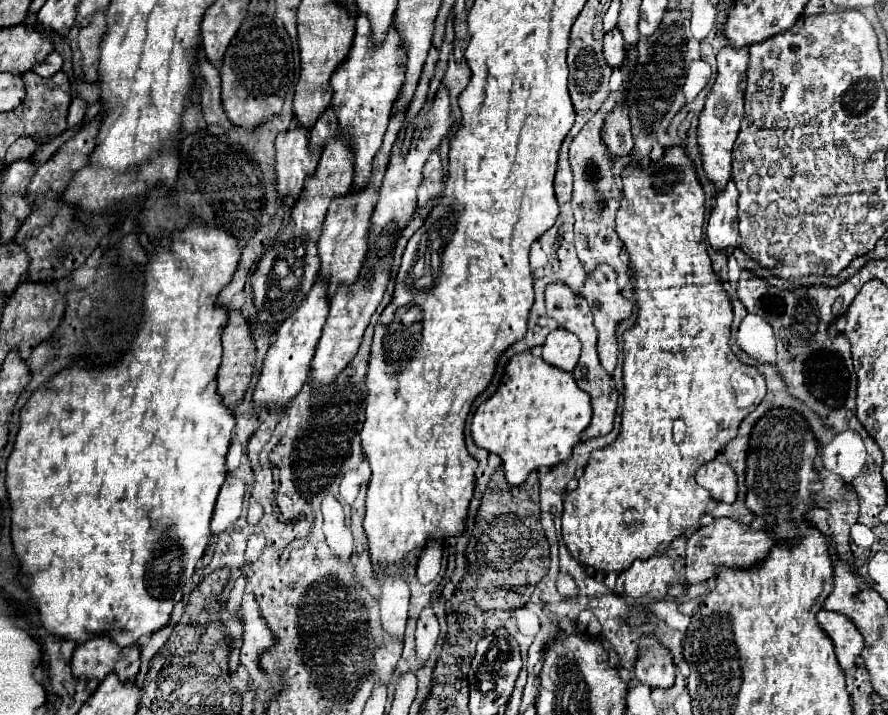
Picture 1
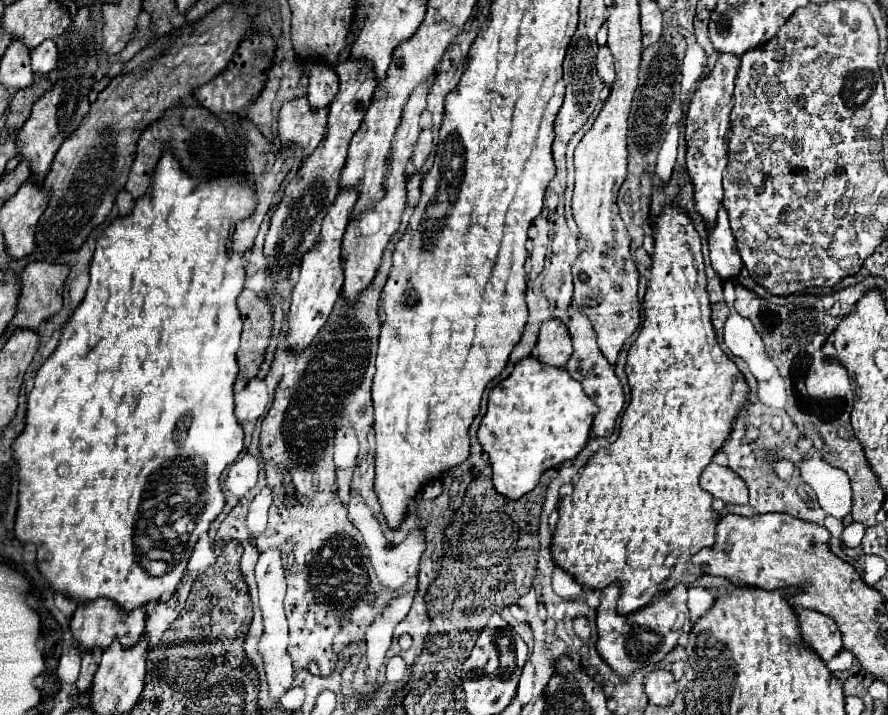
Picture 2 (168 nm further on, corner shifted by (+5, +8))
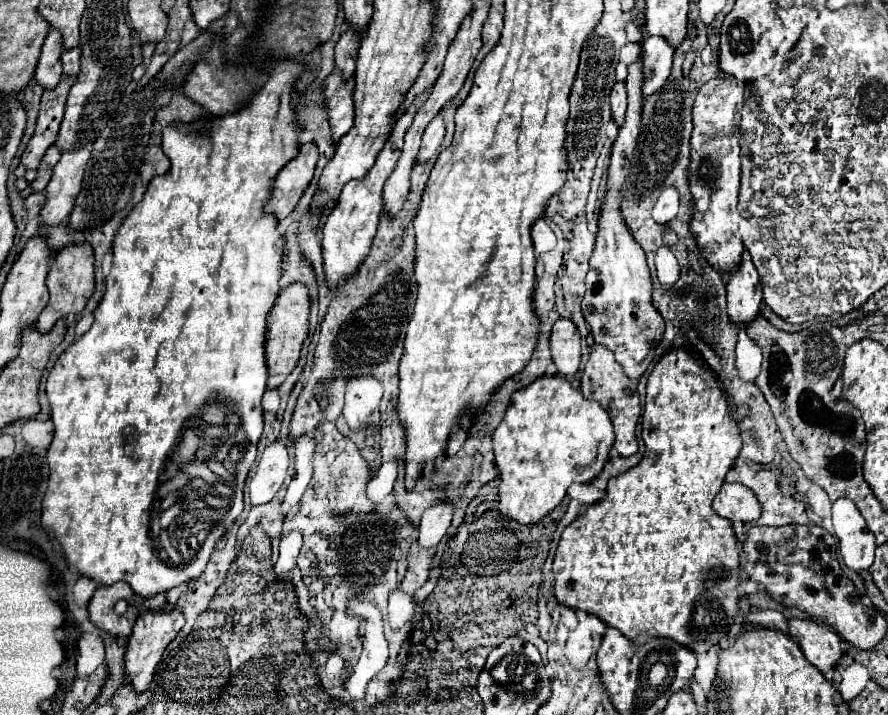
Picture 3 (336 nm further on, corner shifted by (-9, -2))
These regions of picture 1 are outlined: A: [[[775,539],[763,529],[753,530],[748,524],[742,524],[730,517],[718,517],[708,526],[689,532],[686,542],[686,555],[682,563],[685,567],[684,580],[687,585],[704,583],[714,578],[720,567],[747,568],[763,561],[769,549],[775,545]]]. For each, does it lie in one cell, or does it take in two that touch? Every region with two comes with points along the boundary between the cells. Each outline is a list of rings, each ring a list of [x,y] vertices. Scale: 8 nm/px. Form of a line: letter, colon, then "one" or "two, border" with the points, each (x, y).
A: one

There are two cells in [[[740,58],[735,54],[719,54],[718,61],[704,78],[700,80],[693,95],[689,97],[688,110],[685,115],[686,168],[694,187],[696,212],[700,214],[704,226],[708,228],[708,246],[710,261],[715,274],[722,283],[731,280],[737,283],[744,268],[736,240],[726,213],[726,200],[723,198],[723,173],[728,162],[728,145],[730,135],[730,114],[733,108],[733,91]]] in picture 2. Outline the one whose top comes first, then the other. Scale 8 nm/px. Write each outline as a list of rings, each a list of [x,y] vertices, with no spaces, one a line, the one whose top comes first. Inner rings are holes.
[[[719,54],[718,61],[704,78],[700,80],[693,95],[689,97],[685,115],[686,168],[694,187],[696,212],[700,214],[704,226],[710,231],[717,221],[721,207],[726,210],[723,198],[723,173],[728,162],[730,135],[730,114],[733,108],[733,91],[740,58],[735,54]]]
[[[724,207],[719,209],[717,221],[709,233],[708,246],[712,269],[715,270],[715,274],[718,274],[722,283],[728,280],[737,283],[744,264]]]

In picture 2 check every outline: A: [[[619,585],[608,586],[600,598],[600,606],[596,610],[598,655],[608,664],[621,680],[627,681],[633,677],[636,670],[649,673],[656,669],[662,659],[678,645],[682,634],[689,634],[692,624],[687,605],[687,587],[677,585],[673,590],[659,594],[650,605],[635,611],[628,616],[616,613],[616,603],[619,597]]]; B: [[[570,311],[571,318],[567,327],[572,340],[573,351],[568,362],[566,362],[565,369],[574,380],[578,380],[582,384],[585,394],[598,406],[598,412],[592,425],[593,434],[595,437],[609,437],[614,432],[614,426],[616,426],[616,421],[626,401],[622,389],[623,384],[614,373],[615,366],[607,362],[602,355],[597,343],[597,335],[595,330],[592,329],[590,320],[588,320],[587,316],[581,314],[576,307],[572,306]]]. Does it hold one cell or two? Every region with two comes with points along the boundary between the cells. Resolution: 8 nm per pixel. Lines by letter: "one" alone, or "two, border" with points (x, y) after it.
A: one
B: one

